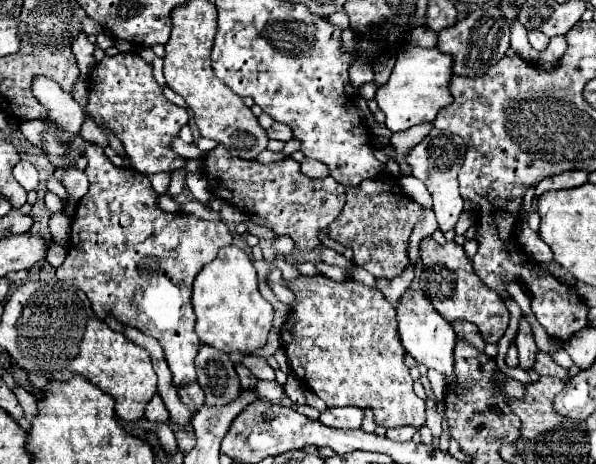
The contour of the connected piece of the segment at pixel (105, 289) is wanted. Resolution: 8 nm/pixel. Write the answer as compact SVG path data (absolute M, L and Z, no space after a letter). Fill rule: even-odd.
M74 139L74 149L86 149L86 175L90 179L90 191L80 201L72 227L70 227L70 249L68 257L60 269L56 269L56 277L62 283L74 285L86 293L92 303L94 313L98 319L106 319L112 315L126 327L140 329L144 335L154 337L166 355L166 361L172 371L174 387L180 389L182 385L196 381L194 371L194 357L200 349L200 339L194 333L196 315L192 309L192 283L198 271L216 259L218 249L232 243L232 235L224 221L204 221L196 215L176 211L168 213L160 209L158 195L150 187L146 175L134 171L132 167L116 167L104 155L102 147L86 145L82 139Z

